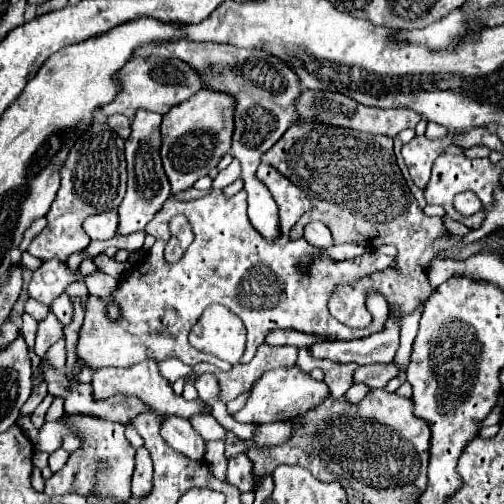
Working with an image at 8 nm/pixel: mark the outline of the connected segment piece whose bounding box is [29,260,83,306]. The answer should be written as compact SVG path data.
M45 260L43 266L33 272L29 296L45 306L51 306L51 302L63 294L69 284L79 280L83 280L79 270L69 270L69 266L61 260Z

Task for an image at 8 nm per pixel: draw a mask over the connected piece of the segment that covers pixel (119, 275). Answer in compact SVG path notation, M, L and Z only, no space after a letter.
M105 254L95 256L93 261L95 262L95 265L98 269L102 270L106 274L113 276L117 281L123 278L124 272L122 265L111 260Z

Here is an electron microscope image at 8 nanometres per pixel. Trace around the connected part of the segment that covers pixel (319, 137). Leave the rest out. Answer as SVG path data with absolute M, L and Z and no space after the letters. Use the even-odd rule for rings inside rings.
M297 122L279 138L271 152L263 154L263 162L277 168L293 184L317 190L317 206L329 206L329 210L313 212L337 212L337 244L367 240L377 246L393 244L399 250L394 268L371 273L353 284L341 284L331 292L329 312L333 318L351 328L367 328L373 320L367 310L367 296L371 292L387 300L391 308L389 316L395 318L409 316L427 302L425 294L429 292L429 284L425 280L425 268L435 258L431 244L449 232L441 218L427 216L417 206L417 200L397 168L391 138L325 124ZM307 158L311 160L311 172L305 172Z

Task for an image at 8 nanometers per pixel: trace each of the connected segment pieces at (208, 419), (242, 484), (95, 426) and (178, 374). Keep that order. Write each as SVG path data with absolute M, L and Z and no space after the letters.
M197 414L191 418L191 424L193 428L199 432L199 435L209 442L209 440L225 440L225 428L213 418L213 416L207 416L207 414Z
M239 454L235 458L229 458L229 470L227 470L229 482L237 488L241 488L241 492L249 492L253 490L253 468L251 468L251 460L245 454Z
M69 416L73 426L81 432L81 450L73 452L61 472L55 472L45 486L49 496L55 494L81 494L127 502L131 498L131 476L135 468L135 450L125 438L125 424L103 422L95 416Z
M169 358L169 360L159 362L159 372L161 372L169 382L175 382L177 378L187 378L187 376L191 374L191 366L183 364L183 362L177 360L177 358Z

